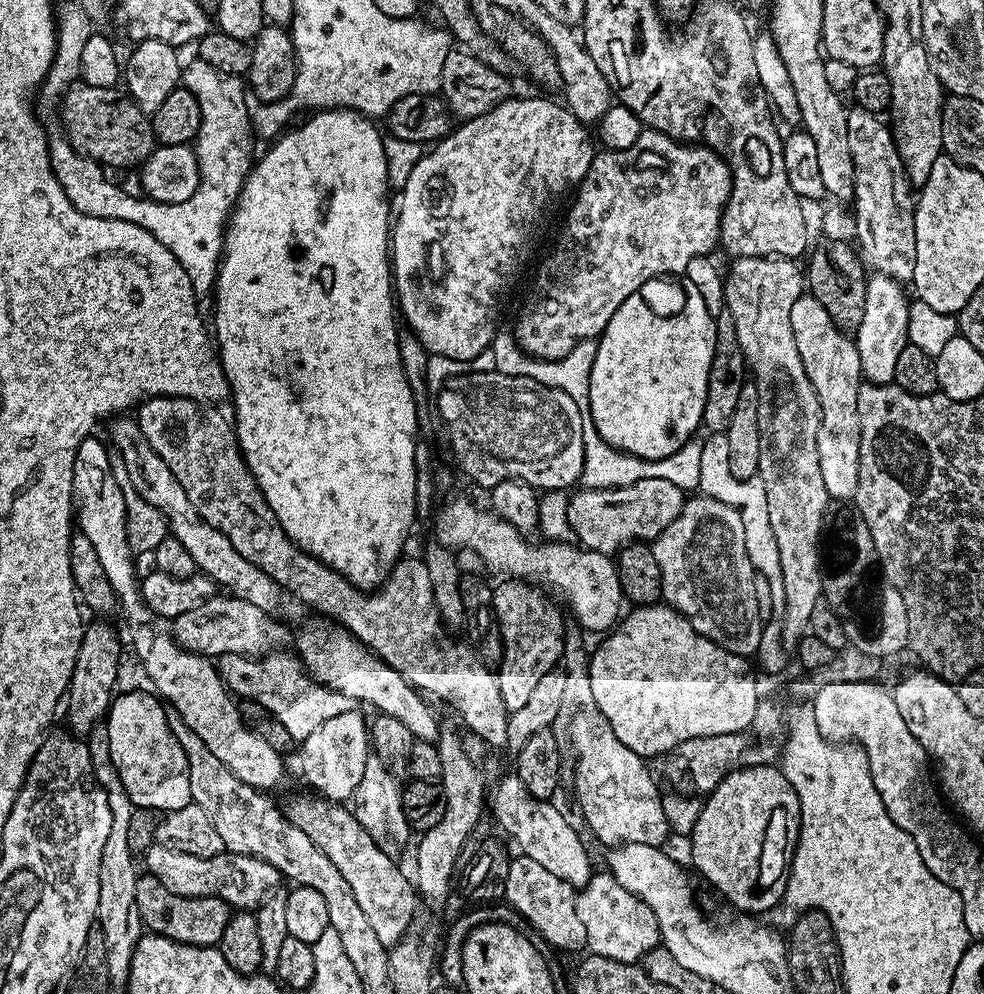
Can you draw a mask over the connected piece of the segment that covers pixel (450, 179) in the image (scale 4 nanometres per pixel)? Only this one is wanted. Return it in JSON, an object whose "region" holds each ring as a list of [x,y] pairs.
{"region":[[[524,96],[521,100],[509,98],[494,105],[489,112],[475,116],[473,120],[463,121],[459,126],[439,141],[431,150],[425,151],[414,166],[403,189],[398,192],[400,209],[395,209],[394,223],[390,228],[390,263],[394,281],[394,300],[398,305],[399,315],[409,324],[411,335],[432,356],[445,356],[451,360],[471,362],[478,354],[489,351],[492,339],[497,334],[496,319],[500,312],[500,295],[512,284],[512,279],[524,268],[524,263],[532,256],[532,243],[536,240],[536,227],[548,208],[548,203],[564,191],[575,189],[580,179],[590,170],[594,155],[592,140],[588,137],[589,129],[563,103],[555,104],[552,100],[543,100],[540,96]]]}

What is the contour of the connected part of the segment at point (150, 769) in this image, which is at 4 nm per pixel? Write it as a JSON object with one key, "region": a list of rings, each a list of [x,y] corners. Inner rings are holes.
{"region":[[[151,691],[122,692],[108,707],[106,731],[110,758],[130,802],[138,808],[157,808],[162,814],[182,810],[192,803],[190,774],[186,754],[168,725],[165,705]]]}

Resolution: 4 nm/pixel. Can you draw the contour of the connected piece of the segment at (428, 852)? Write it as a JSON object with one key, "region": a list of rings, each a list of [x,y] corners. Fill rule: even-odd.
{"region":[[[441,735],[438,741],[440,757],[442,758],[442,774],[439,778],[439,785],[444,789],[446,798],[446,814],[442,814],[442,819],[430,830],[426,830],[419,837],[420,845],[416,848],[416,876],[414,872],[414,887],[419,899],[424,900],[434,907],[440,908],[448,900],[448,891],[452,888],[452,875],[456,872],[456,863],[461,863],[463,848],[468,841],[473,839],[472,831],[480,824],[480,815],[486,812],[486,788],[484,792],[484,776],[476,769],[474,761],[468,757],[468,752],[464,749],[464,744],[456,736]]]}

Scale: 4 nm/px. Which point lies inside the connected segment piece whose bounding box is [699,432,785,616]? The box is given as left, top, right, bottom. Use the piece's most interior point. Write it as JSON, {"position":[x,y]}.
{"position":[749,497]}

